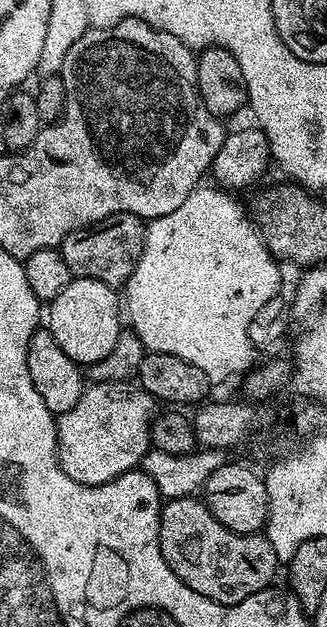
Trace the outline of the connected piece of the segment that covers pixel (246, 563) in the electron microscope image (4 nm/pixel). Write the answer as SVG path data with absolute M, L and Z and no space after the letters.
M183 496L161 507L160 549L183 584L219 604L237 604L274 584L278 557L268 538L264 534L231 532L200 498Z

